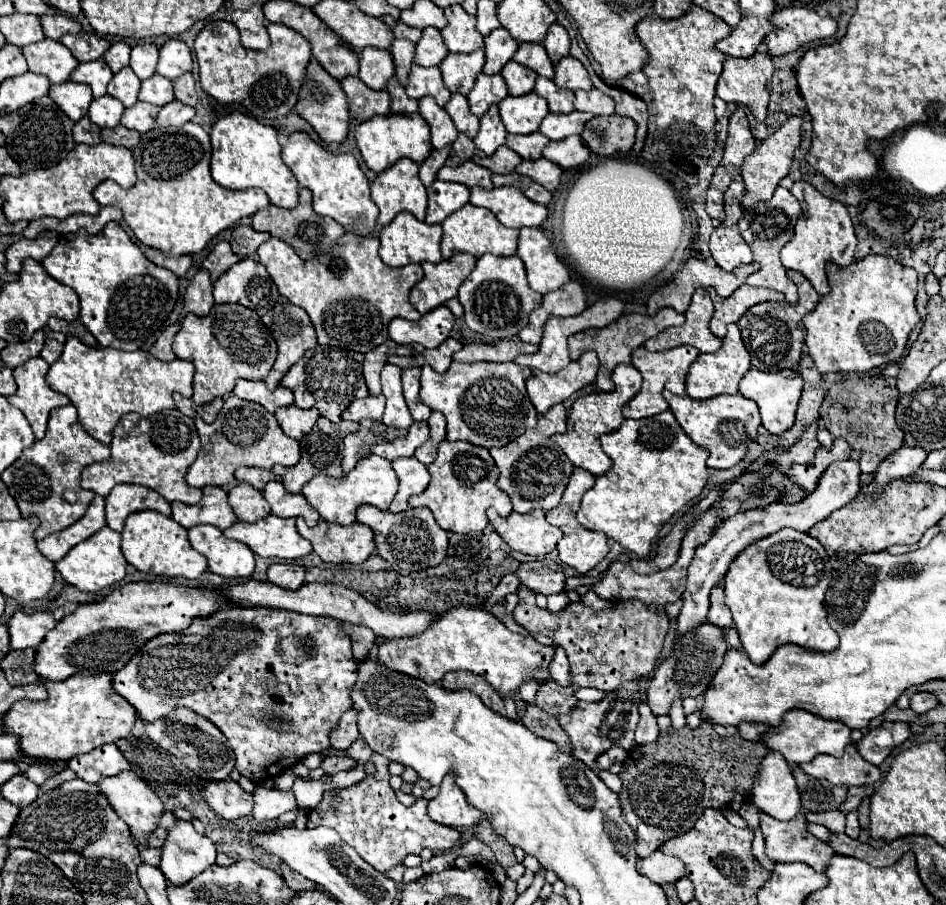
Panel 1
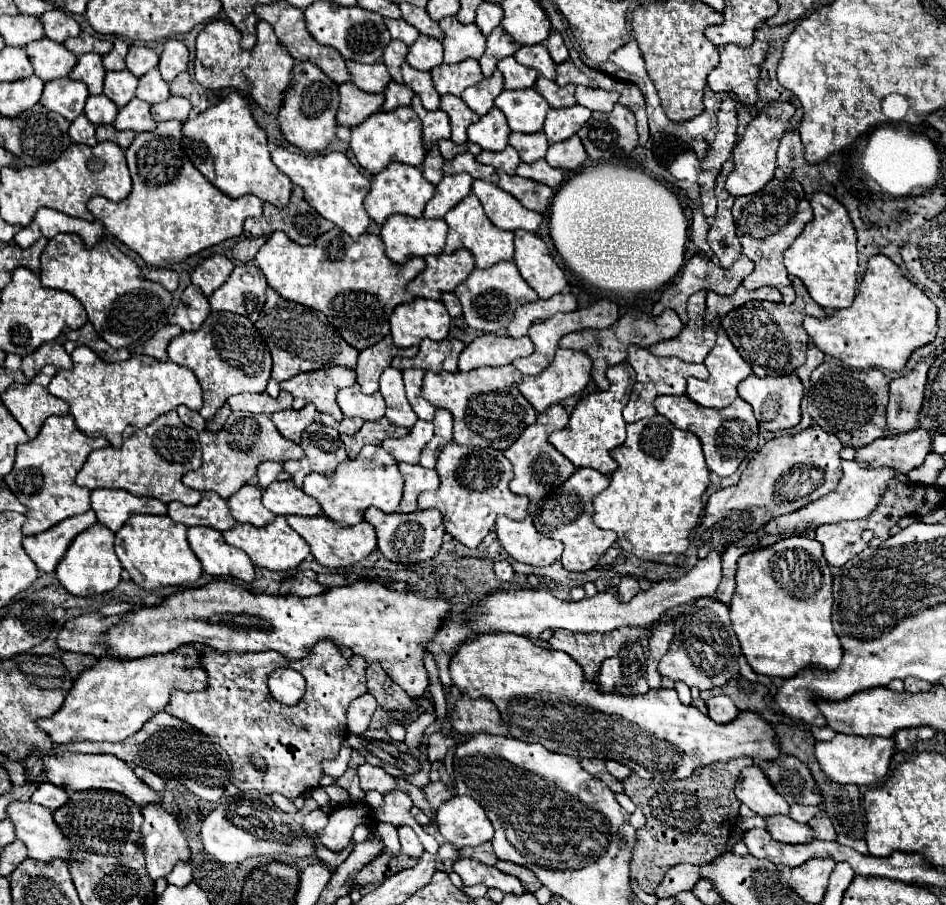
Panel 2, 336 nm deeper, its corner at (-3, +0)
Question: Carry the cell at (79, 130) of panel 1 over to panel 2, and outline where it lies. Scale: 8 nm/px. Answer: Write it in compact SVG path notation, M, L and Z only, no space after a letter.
M83 114L77 116L71 122L69 136L71 136L73 142L79 142L79 144L87 144L87 146L95 146L97 144L97 140L95 140L95 126Z

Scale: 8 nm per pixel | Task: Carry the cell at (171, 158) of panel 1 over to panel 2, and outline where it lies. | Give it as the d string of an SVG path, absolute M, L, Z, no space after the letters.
M179 120L159 122L153 132L137 134L125 156L133 178L131 194L121 202L95 196L89 200L87 210L111 236L137 252L149 266L171 266L227 238L237 238L243 234L245 218L261 216L263 204L257 196L249 194L237 200L225 196L185 158Z

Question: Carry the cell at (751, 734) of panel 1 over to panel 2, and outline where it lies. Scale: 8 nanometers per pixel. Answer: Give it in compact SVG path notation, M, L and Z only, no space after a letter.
M713 696L709 700L705 700L707 708L709 708L709 718L715 720L715 722L731 722L733 716L739 714L739 710L735 708L733 700L729 696Z

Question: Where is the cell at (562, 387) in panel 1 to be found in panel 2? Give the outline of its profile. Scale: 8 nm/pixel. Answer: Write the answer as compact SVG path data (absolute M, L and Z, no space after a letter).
M559 348L555 352L553 362L541 374L537 374L537 376L523 376L523 380L519 382L519 392L529 400L529 404L537 412L543 412L551 404L557 404L557 402L581 392L587 386L589 380L591 380L591 358L585 352Z

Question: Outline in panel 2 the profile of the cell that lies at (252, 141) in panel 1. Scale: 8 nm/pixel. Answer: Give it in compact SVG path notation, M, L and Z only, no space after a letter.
M229 92L223 102L185 120L181 134L183 150L193 166L229 198L255 194L259 200L271 202L273 206L285 206L289 202L293 184L273 164L267 148L267 136L255 124L243 94Z

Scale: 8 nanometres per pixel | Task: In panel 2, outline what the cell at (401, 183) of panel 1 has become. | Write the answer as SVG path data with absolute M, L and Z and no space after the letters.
M391 162L383 172L379 172L371 180L371 190L365 196L365 210L367 210L369 218L375 220L377 224L383 224L385 218L389 218L391 214L423 216L425 204L433 198L433 194L435 194L435 186L423 178L419 168L401 164L401 162Z

